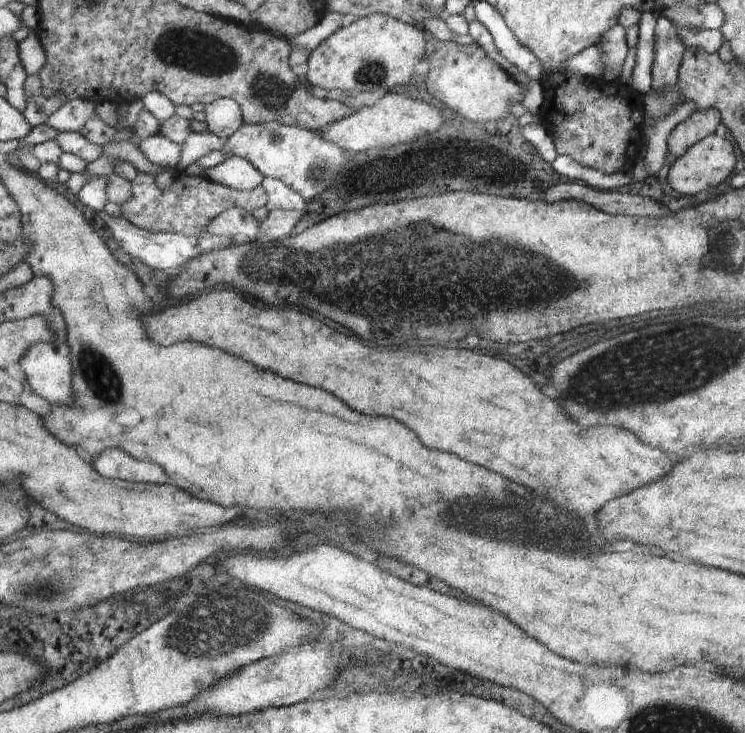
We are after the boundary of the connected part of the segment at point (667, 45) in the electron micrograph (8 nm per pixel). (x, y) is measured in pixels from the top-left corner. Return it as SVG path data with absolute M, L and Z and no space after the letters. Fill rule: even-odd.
M661 15L654 24L653 64L651 65L651 91L668 91L676 86L678 66L685 50L678 39L677 26Z

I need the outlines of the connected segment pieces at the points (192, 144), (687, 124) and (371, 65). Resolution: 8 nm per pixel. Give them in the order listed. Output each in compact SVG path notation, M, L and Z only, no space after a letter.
M211 131L192 132L184 143L181 143L181 160L176 166L177 171L184 171L187 166L195 164L204 155L221 151L227 144L227 137L222 137Z
M705 109L691 113L680 122L667 137L668 152L680 157L690 146L714 133L720 122L720 114L715 109Z
M377 13L368 17L362 17L353 24L335 33L326 43L315 49L310 58L310 71L308 72L308 84L319 86L325 90L339 88L349 92L377 92L384 90L389 93L395 86L407 84L411 77L417 77L415 66L425 58L425 34L422 28L411 22Z

